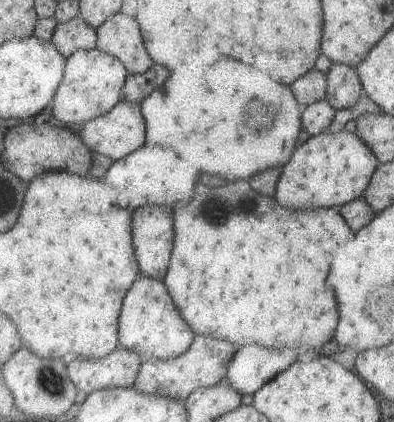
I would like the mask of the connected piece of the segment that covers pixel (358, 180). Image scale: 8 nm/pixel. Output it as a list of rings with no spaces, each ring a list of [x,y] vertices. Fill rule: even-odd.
[[[342,129],[336,133],[310,136],[295,148],[277,180],[275,200],[283,208],[335,208],[359,199],[378,165],[377,157],[355,133]]]

